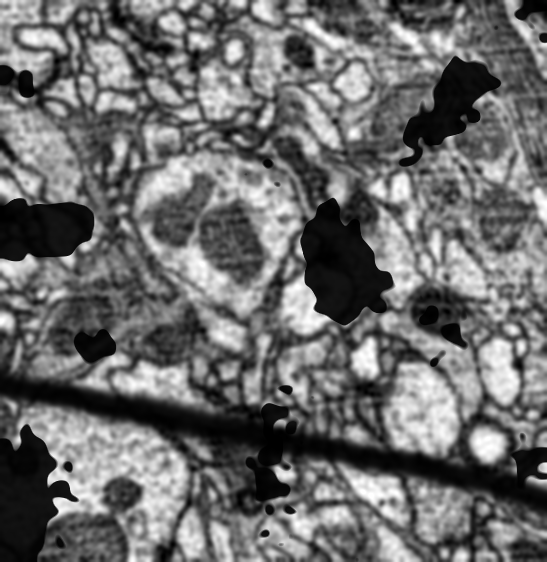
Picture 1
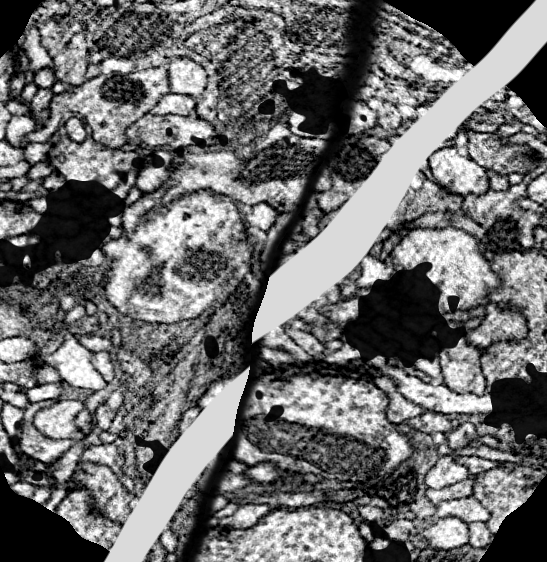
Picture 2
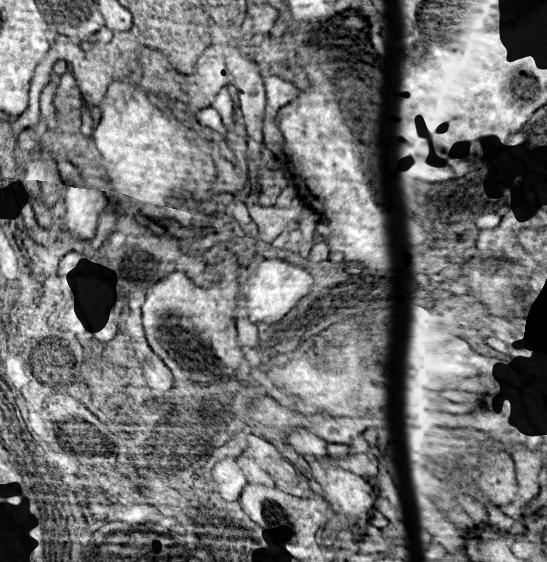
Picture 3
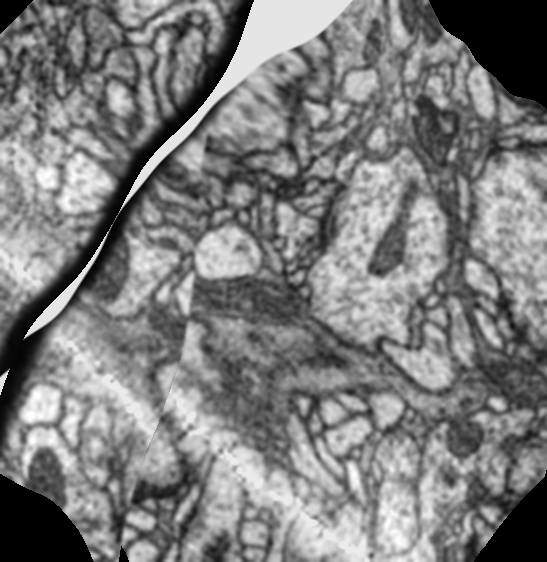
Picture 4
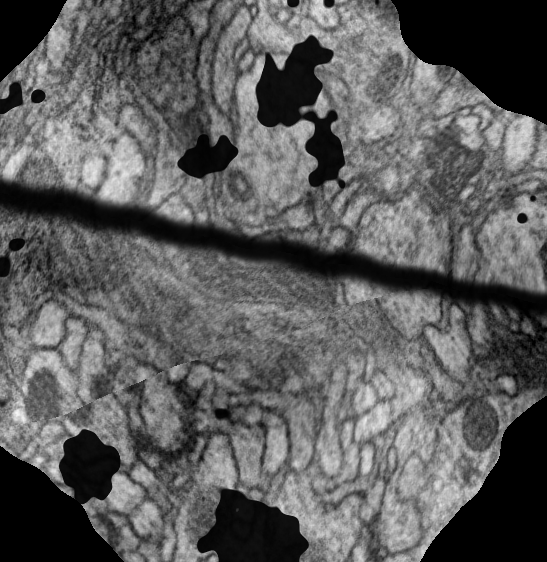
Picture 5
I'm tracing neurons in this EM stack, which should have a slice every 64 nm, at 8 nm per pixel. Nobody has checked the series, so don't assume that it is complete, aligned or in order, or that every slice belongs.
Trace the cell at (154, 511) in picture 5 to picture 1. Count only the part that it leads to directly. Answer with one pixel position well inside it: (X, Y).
(173, 22)

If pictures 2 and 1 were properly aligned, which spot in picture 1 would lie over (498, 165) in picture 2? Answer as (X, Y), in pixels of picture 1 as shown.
(531, 392)

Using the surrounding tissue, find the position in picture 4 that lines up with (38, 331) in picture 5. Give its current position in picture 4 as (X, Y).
(34, 409)

